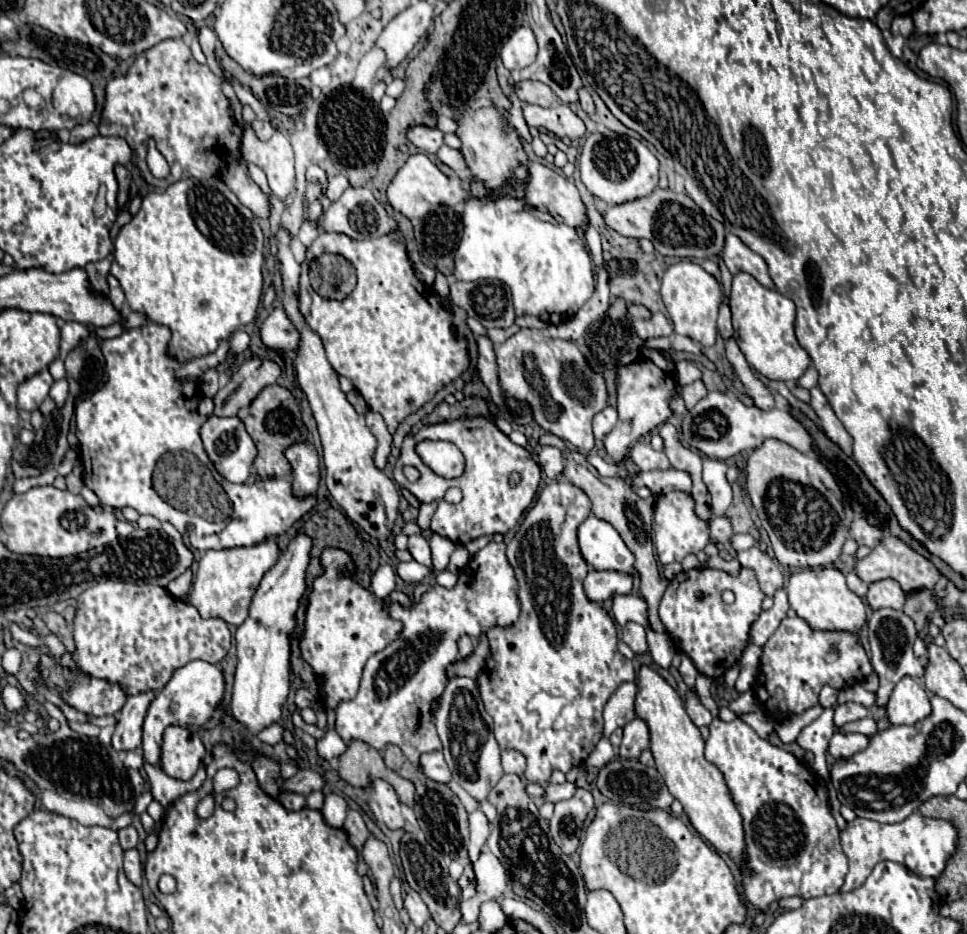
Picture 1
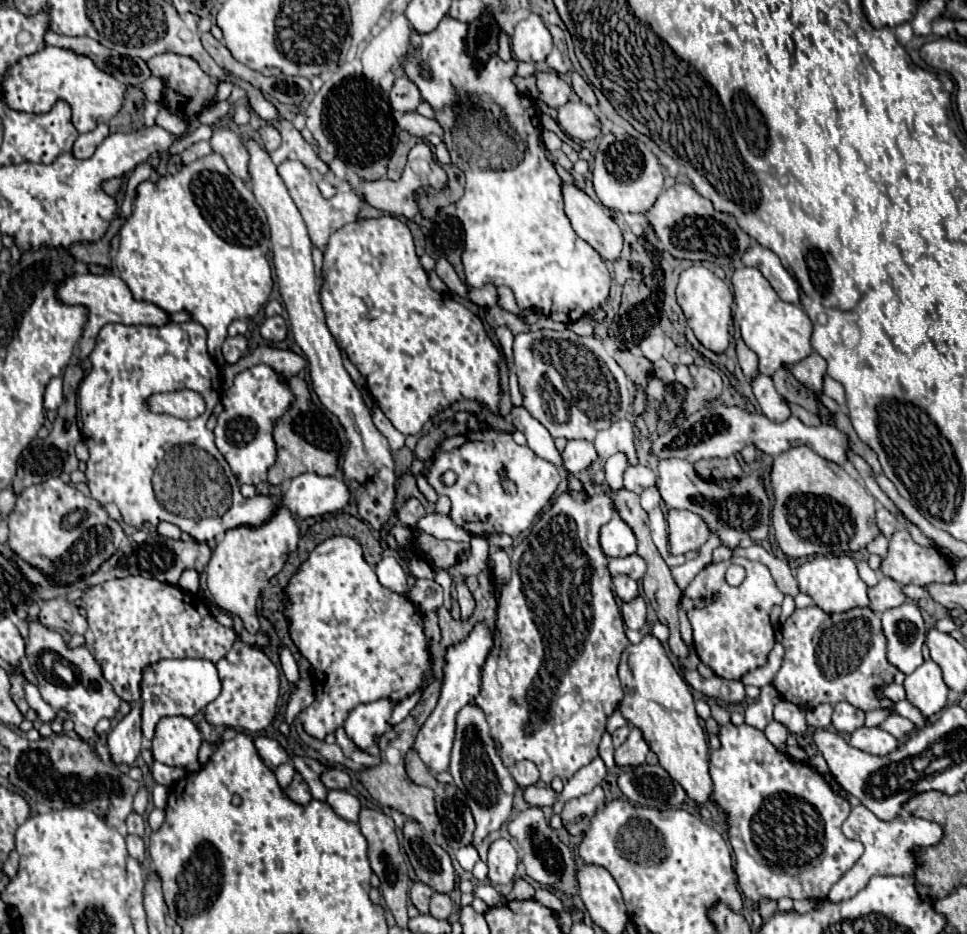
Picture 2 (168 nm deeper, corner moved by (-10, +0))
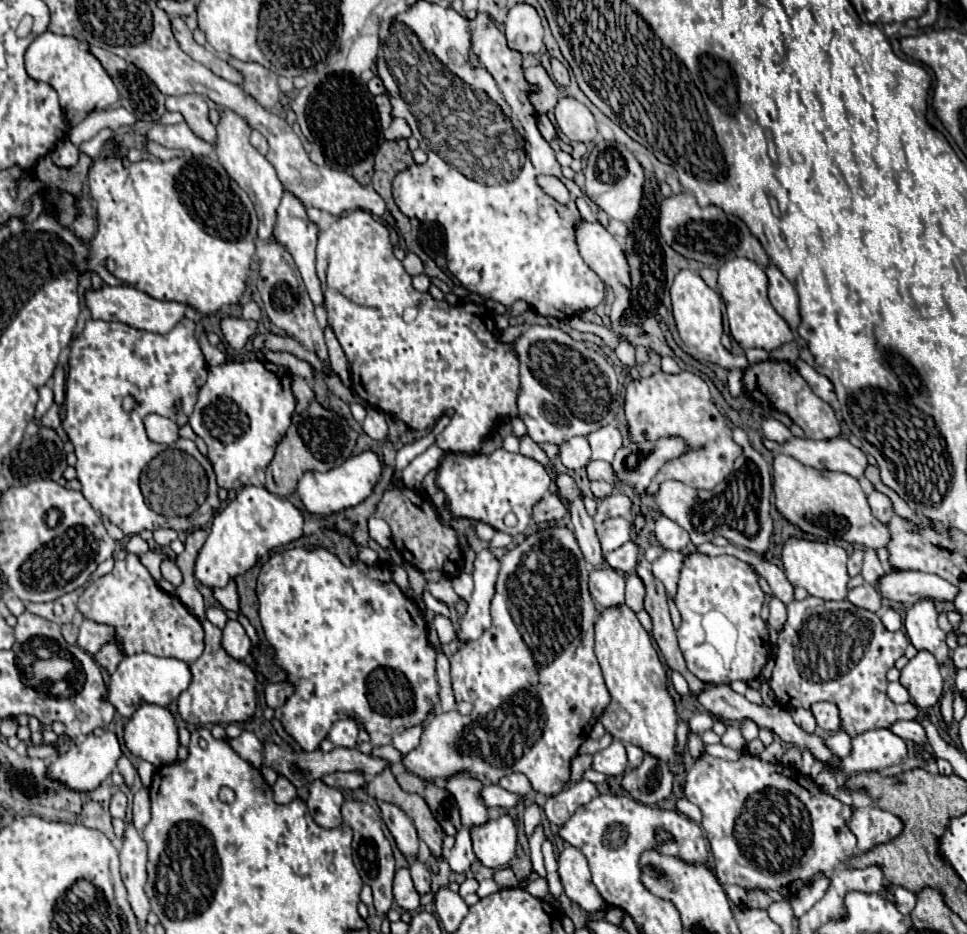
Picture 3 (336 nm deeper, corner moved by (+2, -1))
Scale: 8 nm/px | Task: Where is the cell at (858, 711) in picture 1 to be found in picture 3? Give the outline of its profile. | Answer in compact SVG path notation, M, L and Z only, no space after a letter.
M818 702L812 708L812 714L816 718L816 724L828 732L838 732L840 730L840 712L834 704L830 702Z

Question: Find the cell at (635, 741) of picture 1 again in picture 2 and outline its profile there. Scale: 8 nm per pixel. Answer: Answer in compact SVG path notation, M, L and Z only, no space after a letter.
M632 727L628 739L624 741L624 745L620 745L620 747L614 751L614 761L616 761L616 765L620 765L620 767L638 767L638 765L644 763L648 751L650 751L650 749L648 749L648 745L646 745L640 729Z

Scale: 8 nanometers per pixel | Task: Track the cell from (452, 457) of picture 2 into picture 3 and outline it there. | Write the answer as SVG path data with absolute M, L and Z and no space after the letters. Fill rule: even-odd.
M504 448L494 450L490 456L446 452L438 466L436 478L436 486L446 494L448 508L456 518L480 520L510 536L518 536L526 530L534 506L542 500L546 490L550 490L550 484L552 478L542 464L522 454L510 454ZM508 512L518 518L518 524L512 528L504 524L504 516Z

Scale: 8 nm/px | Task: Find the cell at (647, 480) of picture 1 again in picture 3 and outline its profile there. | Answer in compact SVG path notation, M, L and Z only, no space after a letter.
M590 460L588 466L586 466L586 470L588 470L588 478L590 478L590 480L606 480L606 482L610 482L610 484L614 484L614 486L620 484L620 480L618 480L612 464L608 464L608 462Z

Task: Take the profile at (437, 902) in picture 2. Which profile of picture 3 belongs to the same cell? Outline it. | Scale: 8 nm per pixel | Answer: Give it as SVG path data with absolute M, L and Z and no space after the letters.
M414 860L410 864L410 874L412 874L412 880L414 880L414 888L420 896L428 894L430 892L430 872L426 870L426 866L420 862L420 860Z

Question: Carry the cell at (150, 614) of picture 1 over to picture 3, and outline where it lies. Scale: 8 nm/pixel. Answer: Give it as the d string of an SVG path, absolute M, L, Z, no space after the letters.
M136 554L118 560L114 570L98 580L92 580L78 598L78 610L84 618L114 628L114 638L106 642L94 660L112 674L122 658L138 652L156 656L172 656L192 664L204 652L204 628L196 616L176 598L160 590L150 572L140 564Z

